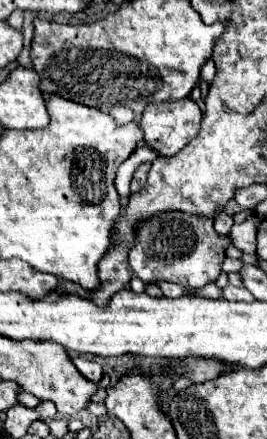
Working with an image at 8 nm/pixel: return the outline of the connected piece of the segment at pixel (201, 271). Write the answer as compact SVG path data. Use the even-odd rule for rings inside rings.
M168 212L152 220L146 220L138 226L136 244L130 250L128 260L136 276L144 282L156 284L160 280L168 280L180 286L202 288L220 276L226 246L230 246L230 238L220 236L214 230L210 218L184 212Z

